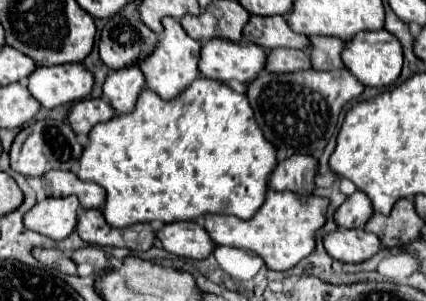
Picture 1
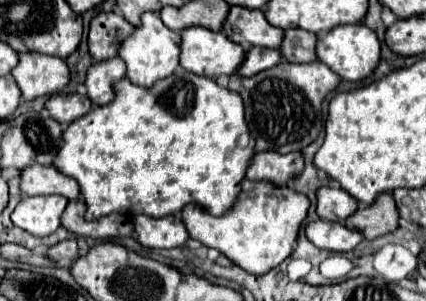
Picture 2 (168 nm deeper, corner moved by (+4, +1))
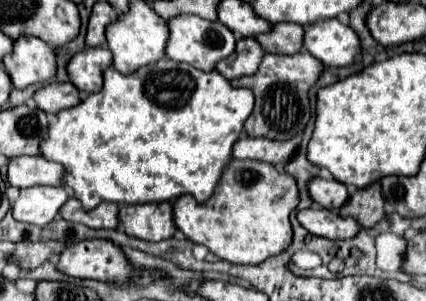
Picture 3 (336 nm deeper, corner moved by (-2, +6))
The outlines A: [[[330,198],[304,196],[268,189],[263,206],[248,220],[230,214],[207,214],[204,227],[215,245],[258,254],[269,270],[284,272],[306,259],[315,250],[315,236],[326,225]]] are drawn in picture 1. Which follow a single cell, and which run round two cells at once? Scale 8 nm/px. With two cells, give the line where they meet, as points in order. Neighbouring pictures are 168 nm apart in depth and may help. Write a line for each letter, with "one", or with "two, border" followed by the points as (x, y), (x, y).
A: one

